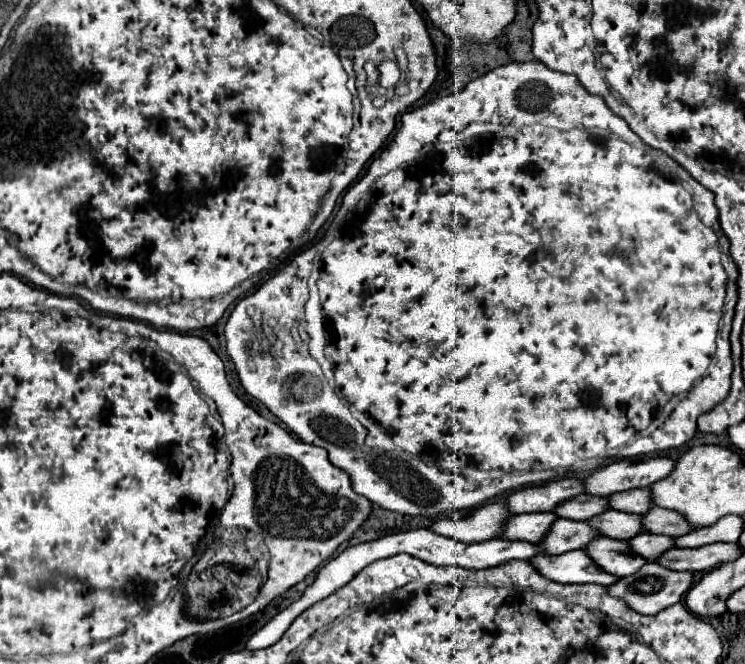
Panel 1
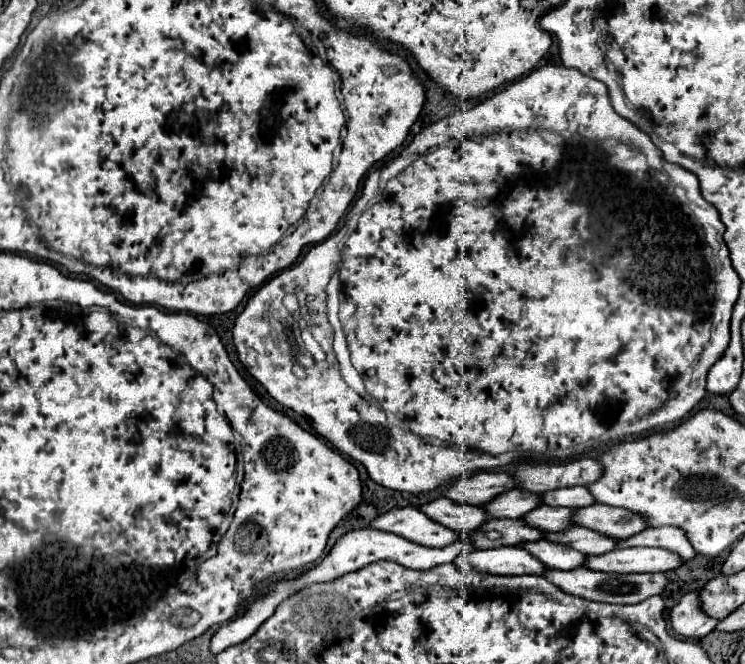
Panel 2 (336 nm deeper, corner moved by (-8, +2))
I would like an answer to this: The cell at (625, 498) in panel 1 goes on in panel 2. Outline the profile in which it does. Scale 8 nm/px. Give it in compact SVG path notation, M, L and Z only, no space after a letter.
M586 487L552 489L548 493L542 493L540 499L542 499L544 505L558 505L558 507L570 507L570 509L578 509L578 507L596 503Z

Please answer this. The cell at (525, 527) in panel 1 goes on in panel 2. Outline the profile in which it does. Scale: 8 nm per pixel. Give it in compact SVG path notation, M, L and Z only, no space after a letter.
M438 497L430 503L424 503L418 507L424 515L432 517L434 521L440 521L440 525L462 533L462 531L474 531L478 525L482 525L488 517L482 507L470 507L460 505L456 501L450 501L446 497Z

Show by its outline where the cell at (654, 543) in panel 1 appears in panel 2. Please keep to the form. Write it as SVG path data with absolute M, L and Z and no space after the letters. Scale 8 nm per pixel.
M574 525L574 529L566 529L560 533L546 533L544 539L568 545L584 555L602 555L616 547L616 539L610 539L602 533L596 533L592 529L584 529L578 525Z

